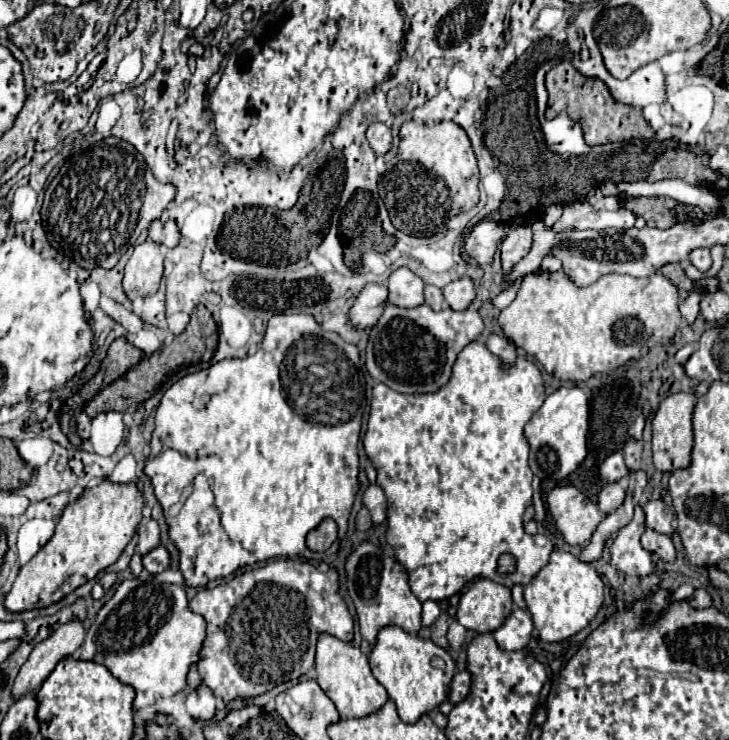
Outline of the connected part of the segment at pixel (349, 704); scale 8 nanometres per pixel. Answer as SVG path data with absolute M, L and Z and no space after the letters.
M321 635L319 637L315 669L319 673L317 683L333 699L333 703L337 705L337 711L343 719L367 717L367 715L379 711L389 699L385 687L373 677L373 673L369 669L367 655L363 655L351 643L343 643L333 635Z

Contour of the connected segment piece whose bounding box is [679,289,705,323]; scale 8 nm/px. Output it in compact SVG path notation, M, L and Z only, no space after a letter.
M693 291L681 305L679 305L679 309L681 309L681 315L683 315L683 319L687 321L687 323L693 323L695 321L695 317L699 315L699 303L701 303L701 299L703 299L703 291Z

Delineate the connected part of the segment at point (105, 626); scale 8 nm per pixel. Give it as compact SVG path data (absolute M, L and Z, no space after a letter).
M127 579L97 611L87 631L81 659L105 665L115 679L135 689L135 709L153 705L157 697L173 697L187 687L187 673L199 661L205 639L205 619L187 605L179 585Z

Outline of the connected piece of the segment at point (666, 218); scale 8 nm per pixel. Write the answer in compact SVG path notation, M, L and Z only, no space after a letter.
M625 197L625 207L633 213L639 213L649 227L659 227L659 229L667 229L675 223L675 217L671 213L671 209L675 207L677 203L673 201L661 201L657 203L657 199L653 197L641 197L641 199L631 199L631 197Z

